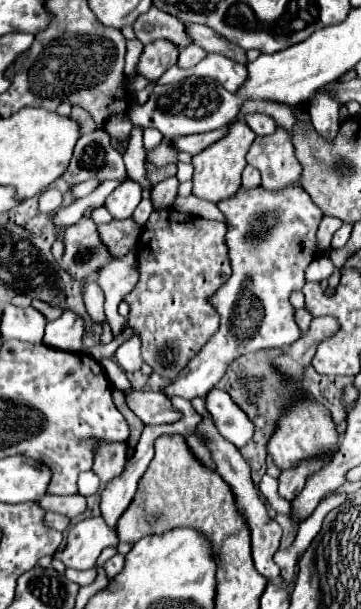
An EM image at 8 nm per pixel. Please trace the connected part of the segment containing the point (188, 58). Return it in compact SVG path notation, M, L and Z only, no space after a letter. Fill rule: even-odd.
M190 45L190 47L186 47L186 49L180 51L180 57L178 57L178 63L176 63L176 65L182 67L182 69L194 67L204 55L206 55L206 51L204 51L202 47L198 47L198 45Z

